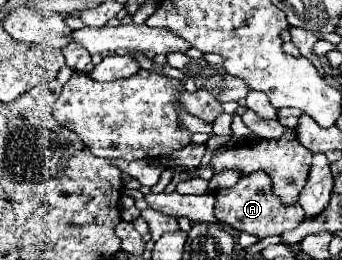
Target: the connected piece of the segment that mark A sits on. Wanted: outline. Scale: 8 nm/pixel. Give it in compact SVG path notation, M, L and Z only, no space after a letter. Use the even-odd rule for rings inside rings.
M253 171L249 175L243 175L233 187L219 189L215 193L215 199L217 199L215 213L229 213L229 225L233 229L257 235L259 239L291 231L293 227L297 227L303 221L301 205L299 203L285 205L273 193L273 185L269 181L269 175L265 175L265 171Z

